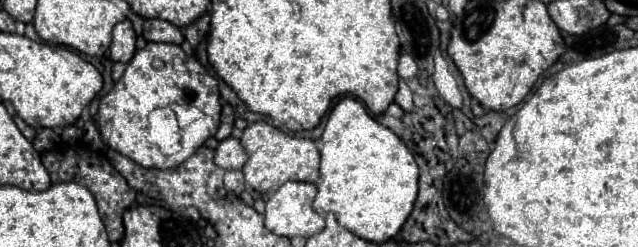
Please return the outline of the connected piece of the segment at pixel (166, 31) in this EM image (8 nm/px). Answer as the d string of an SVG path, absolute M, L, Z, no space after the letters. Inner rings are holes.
M148 18L144 20L144 38L150 42L172 42L172 44L182 44L184 34L182 30L162 18Z

